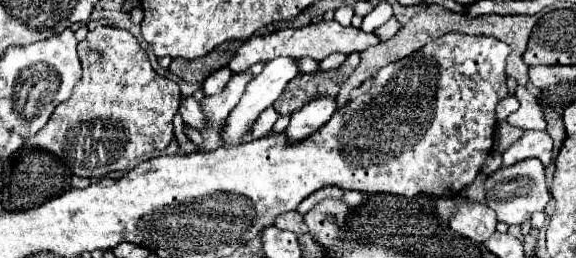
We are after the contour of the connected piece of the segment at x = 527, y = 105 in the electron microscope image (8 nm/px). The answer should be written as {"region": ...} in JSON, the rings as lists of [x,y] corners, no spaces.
{"region":[[[524,87],[516,89],[516,99],[520,101],[520,109],[516,113],[512,113],[506,121],[514,127],[520,127],[520,129],[544,131],[546,121],[544,121],[544,111],[538,105],[538,99],[534,95],[530,95]]]}

